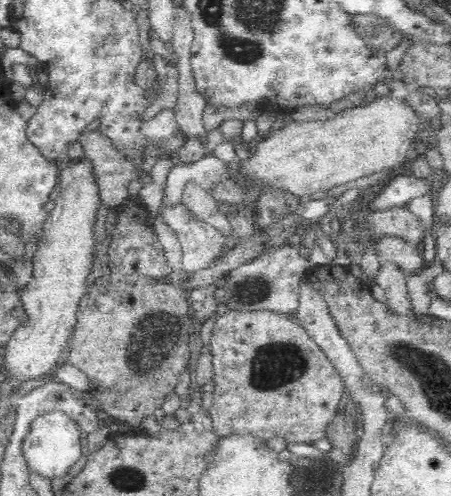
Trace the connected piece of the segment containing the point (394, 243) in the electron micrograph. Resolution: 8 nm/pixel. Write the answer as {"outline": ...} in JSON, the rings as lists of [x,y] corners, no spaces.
{"outline":[[[381,236],[375,243],[375,253],[379,260],[394,262],[406,273],[417,273],[427,265],[422,245],[412,245],[398,236]]]}

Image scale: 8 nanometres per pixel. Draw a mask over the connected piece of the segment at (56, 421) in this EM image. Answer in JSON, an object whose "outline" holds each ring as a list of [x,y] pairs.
{"outline":[[[46,410],[44,414],[34,418],[30,424],[30,430],[26,432],[22,440],[22,456],[26,459],[27,469],[36,472],[48,480],[64,476],[68,470],[80,460],[85,435],[79,424],[65,411]]]}

